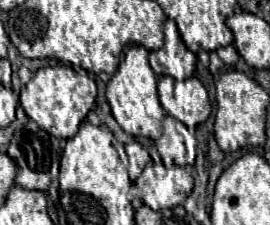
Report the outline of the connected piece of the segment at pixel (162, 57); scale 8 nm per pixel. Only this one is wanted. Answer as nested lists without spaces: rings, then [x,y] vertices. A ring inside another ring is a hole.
[[[166,20],[164,36],[164,48],[149,52],[148,61],[155,75],[172,76],[174,80],[184,80],[192,76],[196,68],[196,56],[180,40],[174,20]]]

